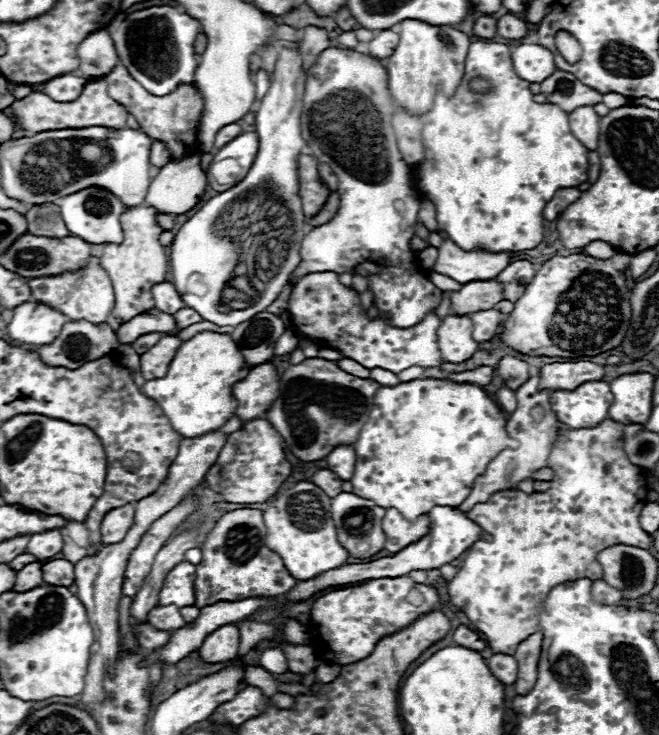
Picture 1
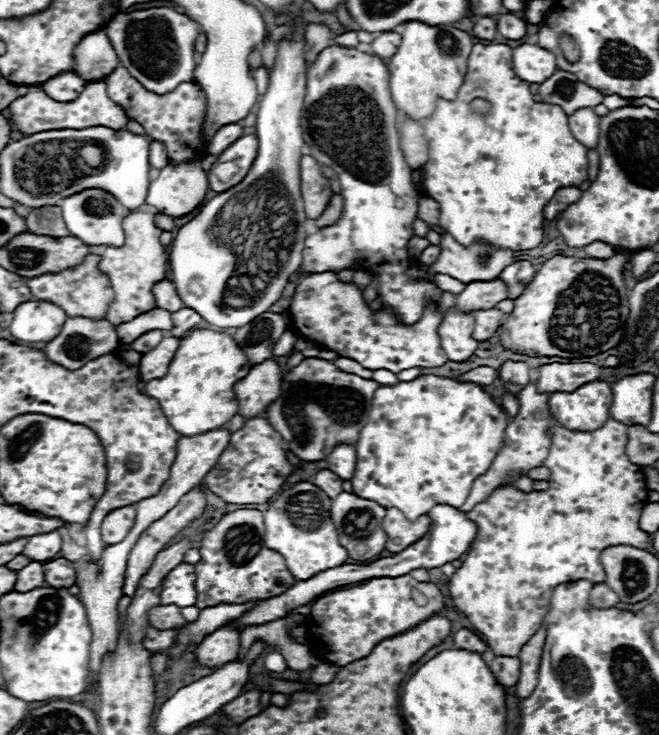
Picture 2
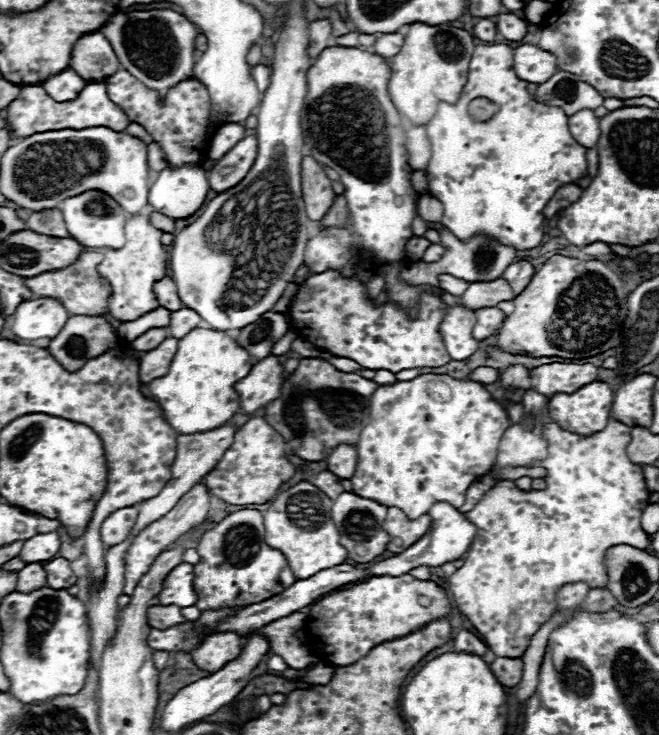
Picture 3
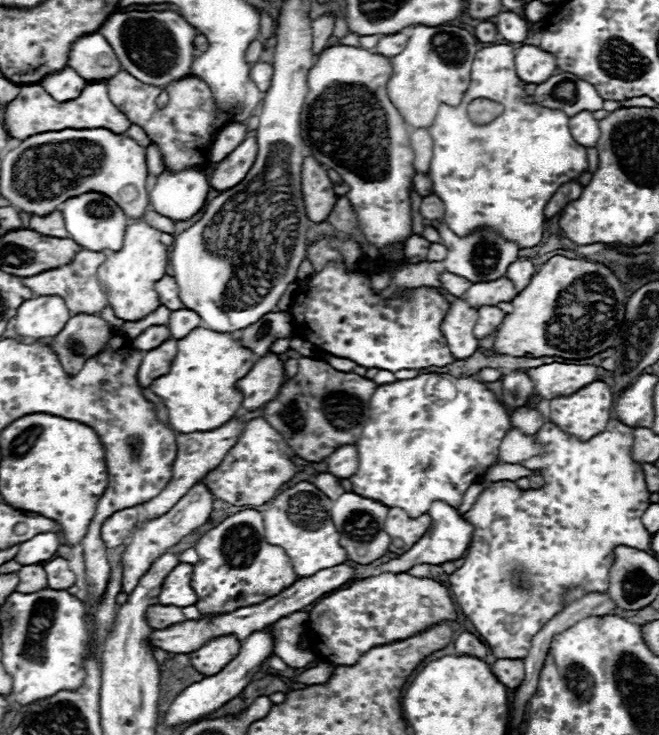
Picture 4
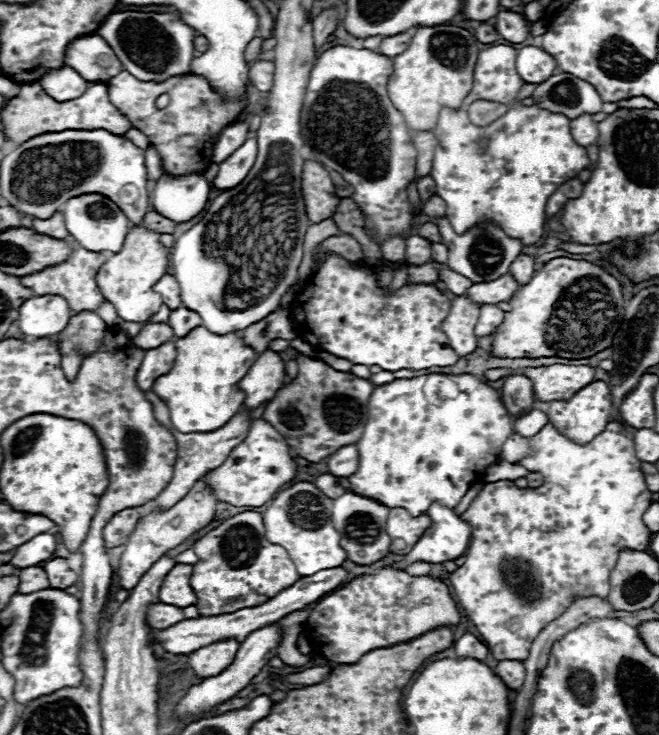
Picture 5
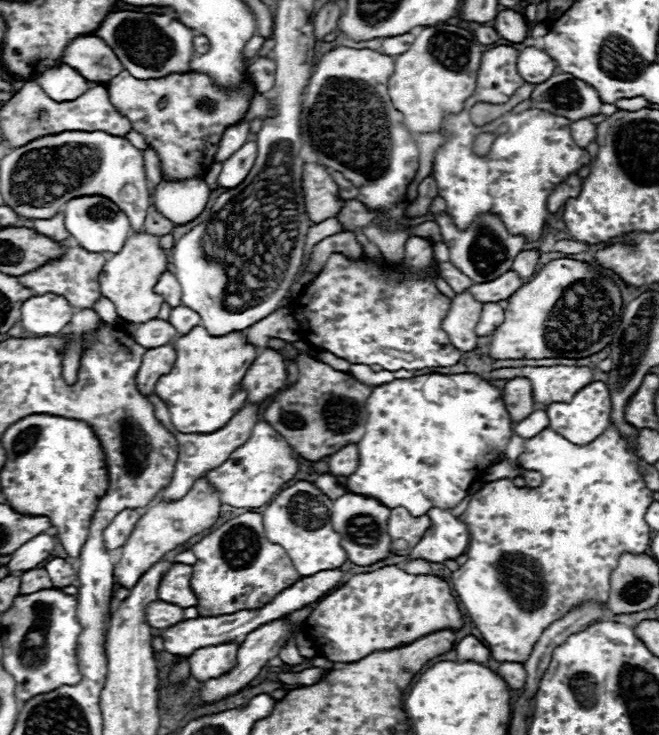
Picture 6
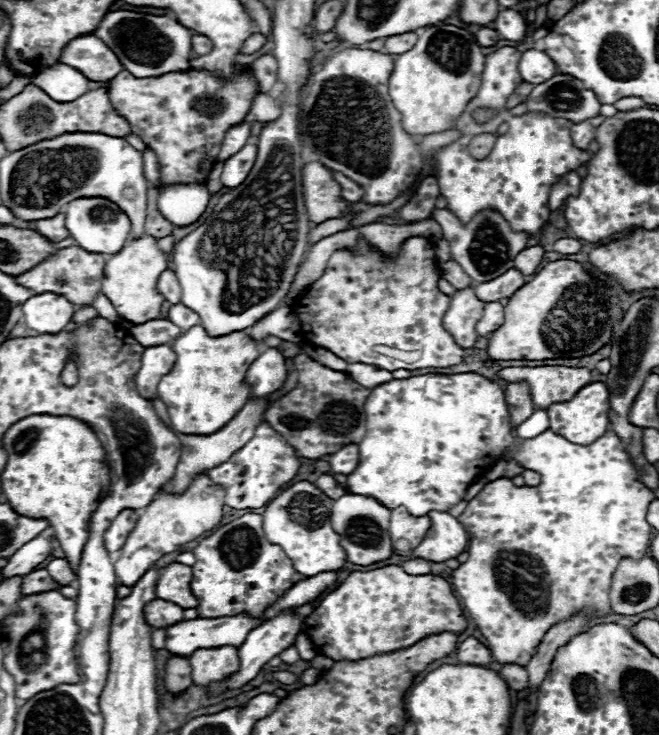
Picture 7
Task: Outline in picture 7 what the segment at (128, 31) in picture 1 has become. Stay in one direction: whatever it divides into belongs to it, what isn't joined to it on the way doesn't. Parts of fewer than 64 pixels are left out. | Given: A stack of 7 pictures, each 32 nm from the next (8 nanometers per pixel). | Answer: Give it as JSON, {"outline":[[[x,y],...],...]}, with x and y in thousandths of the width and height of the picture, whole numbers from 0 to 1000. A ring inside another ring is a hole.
{"outline":[[[176,14],[164,16],[158,22],[158,30],[152,30],[152,35],[140,46],[149,49],[164,65],[170,65],[185,90],[206,106],[240,106],[255,98],[288,95],[294,41],[285,41],[255,22]]]}

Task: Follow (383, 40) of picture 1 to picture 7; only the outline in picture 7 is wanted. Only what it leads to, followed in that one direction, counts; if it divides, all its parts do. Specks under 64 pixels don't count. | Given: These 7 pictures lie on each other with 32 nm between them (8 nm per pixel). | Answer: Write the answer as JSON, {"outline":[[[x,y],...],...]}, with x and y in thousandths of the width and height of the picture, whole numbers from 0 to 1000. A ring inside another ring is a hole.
{"outline":[[[616,44],[616,46],[604,46],[604,49],[589,49],[583,54],[583,71],[586,73],[613,73],[619,71],[628,60],[631,60],[634,46],[631,44]]]}

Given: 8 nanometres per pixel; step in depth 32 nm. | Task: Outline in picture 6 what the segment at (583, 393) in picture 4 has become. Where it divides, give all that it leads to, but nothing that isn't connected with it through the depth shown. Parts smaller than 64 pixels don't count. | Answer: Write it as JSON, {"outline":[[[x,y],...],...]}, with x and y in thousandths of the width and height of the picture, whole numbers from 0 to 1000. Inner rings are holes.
{"outline":[[[898,520],[898,522],[886,525],[880,533],[874,533],[865,547],[838,547],[832,552],[832,569],[835,580],[847,590],[862,596],[865,601],[892,604],[892,601],[907,596],[923,582],[926,558],[929,558],[929,550],[926,550],[923,525],[917,520]]]}

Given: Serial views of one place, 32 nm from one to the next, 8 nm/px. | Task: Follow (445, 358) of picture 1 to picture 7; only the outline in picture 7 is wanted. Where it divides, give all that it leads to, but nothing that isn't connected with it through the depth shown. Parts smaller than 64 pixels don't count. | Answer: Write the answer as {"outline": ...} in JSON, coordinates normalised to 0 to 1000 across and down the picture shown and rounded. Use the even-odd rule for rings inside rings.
{"outline":[[[716,389],[686,403],[680,427],[674,430],[674,446],[689,457],[689,465],[704,476],[713,476],[722,468],[725,454],[719,446],[722,438],[731,433],[734,414],[737,411],[722,405]]]}

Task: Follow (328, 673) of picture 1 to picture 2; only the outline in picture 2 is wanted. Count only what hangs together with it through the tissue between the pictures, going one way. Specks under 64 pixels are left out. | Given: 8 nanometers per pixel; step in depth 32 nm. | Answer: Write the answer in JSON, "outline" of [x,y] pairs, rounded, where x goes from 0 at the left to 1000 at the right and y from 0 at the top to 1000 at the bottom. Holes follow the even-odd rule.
{"outline":[[[486,903],[486,906],[480,906],[476,912],[473,912],[473,925],[480,928],[480,931],[498,931],[498,928],[504,928],[504,922],[513,917],[513,906],[510,903]]]}

